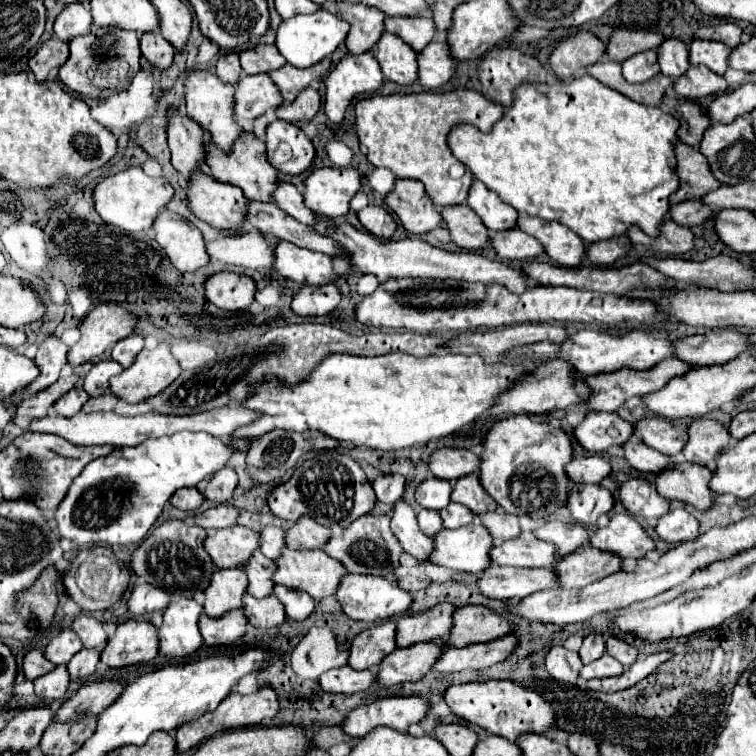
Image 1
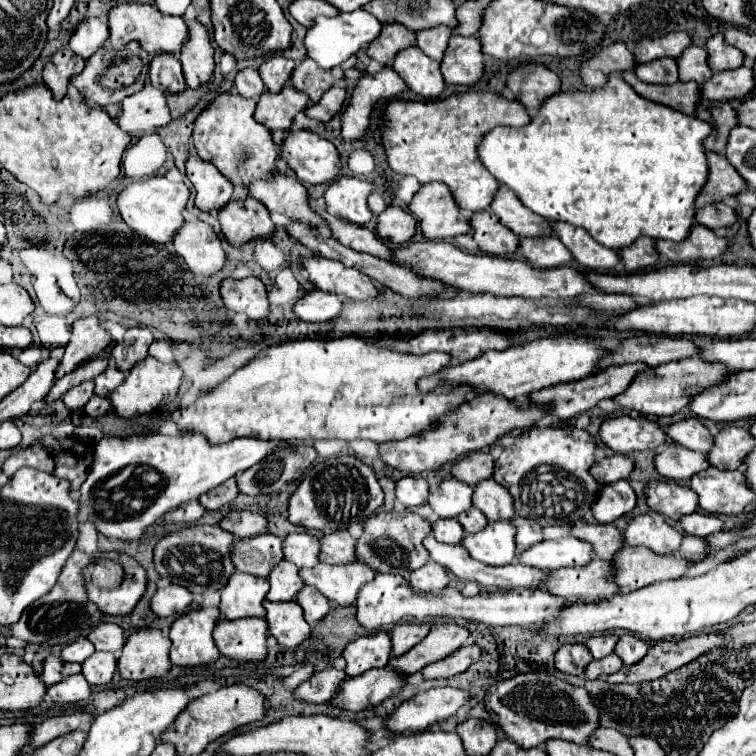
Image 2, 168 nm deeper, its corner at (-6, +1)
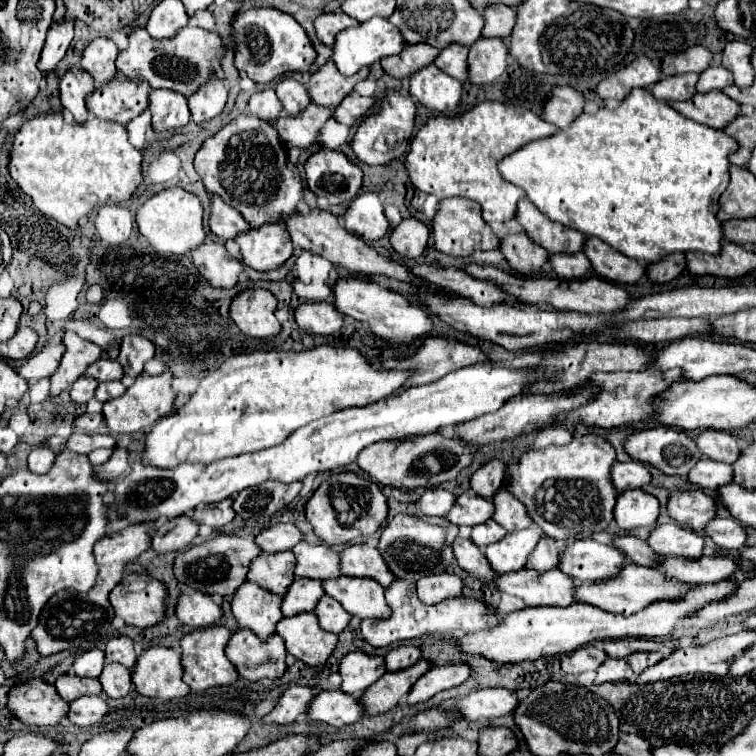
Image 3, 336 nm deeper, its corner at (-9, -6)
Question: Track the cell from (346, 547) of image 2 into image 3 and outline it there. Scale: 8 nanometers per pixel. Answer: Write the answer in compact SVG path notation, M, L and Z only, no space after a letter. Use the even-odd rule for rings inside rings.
M355 543L341 553L341 573L349 577L369 577L389 587L395 581L395 575L389 571L381 553L365 543Z

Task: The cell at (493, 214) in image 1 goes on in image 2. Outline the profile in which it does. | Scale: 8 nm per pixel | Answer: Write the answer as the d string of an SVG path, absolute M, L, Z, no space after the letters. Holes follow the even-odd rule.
M500 186L496 196L492 198L492 204L490 204L490 210L500 218L500 222L510 228L516 236L524 238L524 236L530 236L530 238L540 238L540 236L550 236L554 234L548 220L530 212L516 196L510 188L506 186Z

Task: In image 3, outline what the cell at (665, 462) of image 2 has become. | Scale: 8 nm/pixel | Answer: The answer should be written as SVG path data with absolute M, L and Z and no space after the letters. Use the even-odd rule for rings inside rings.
M703 459L697 463L697 467L693 467L693 473L689 473L687 479L703 491L715 491L733 481L733 467L727 463Z

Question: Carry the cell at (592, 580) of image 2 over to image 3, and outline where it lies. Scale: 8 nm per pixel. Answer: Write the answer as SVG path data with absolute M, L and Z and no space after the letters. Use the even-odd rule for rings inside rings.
M625 563L625 567L613 575L613 579L605 579L601 583L581 583L577 587L577 599L583 603L593 603L595 607L601 607L603 611L609 613L619 613L619 615L633 615L639 609L647 607L653 601L677 601L685 597L687 591L691 591L695 585L689 585L679 579L669 579L665 573L657 571L655 567L641 567L635 563Z

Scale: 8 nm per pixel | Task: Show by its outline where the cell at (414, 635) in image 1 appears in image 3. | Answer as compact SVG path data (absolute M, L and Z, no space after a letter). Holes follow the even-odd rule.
M401 645L401 647L397 647L397 649L393 649L393 651L389 651L387 655L385 655L385 667L387 667L387 671L401 671L401 669L405 669L405 667L411 667L411 665L415 665L417 661L419 661L419 657L421 657L421 651L417 649L417 647L411 647L411 645Z

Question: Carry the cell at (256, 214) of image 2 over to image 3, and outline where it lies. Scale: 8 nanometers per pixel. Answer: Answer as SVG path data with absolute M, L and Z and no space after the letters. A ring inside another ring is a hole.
M285 225L251 229L245 235L237 235L235 243L241 247L243 263L257 271L279 269L293 253L291 235Z

